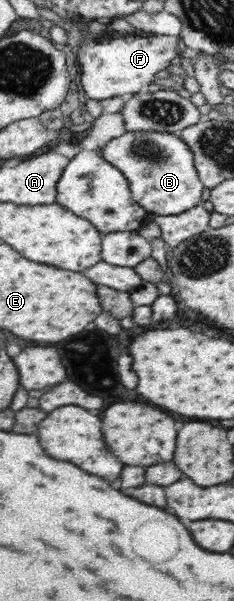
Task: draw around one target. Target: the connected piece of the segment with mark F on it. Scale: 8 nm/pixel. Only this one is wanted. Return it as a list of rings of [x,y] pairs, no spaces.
[[[154,33],[149,38],[138,36],[113,37],[109,34],[107,40],[98,40],[97,37],[93,43],[84,42],[75,53],[76,63],[81,66],[81,86],[83,94],[93,100],[107,100],[113,97],[124,97],[137,94],[144,91],[151,83],[153,78],[158,79],[160,70],[165,70],[171,66],[171,60],[180,55],[179,36]]]

